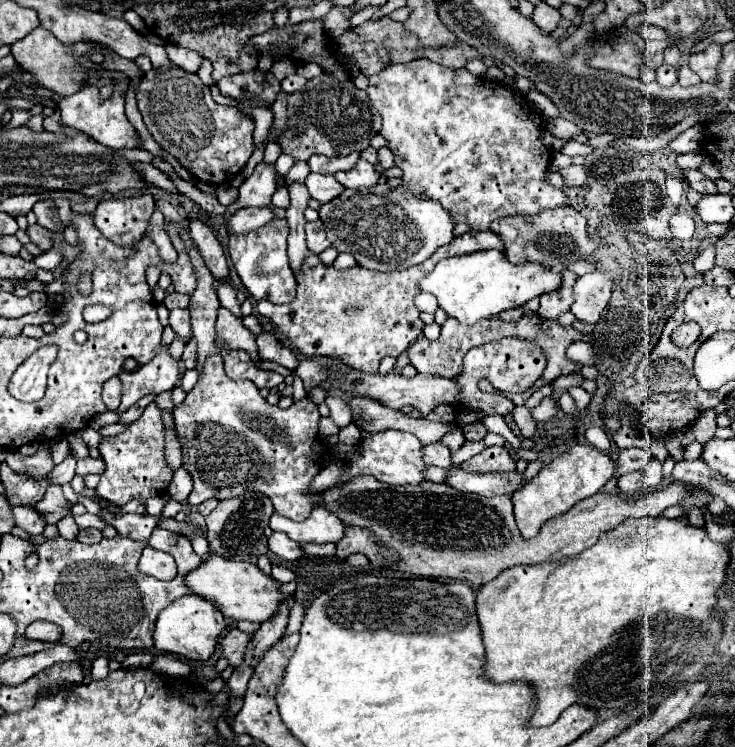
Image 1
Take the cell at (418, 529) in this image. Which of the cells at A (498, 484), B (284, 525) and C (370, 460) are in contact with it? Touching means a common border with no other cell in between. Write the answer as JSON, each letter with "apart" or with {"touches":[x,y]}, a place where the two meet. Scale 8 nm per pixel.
{"A":{"touches":[475,493]},"B":{"touches":[334,514]},"C":{"touches":[381,481]}}

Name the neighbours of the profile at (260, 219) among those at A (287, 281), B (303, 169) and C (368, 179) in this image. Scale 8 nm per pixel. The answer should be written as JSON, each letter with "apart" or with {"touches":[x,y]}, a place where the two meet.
{"A":{"touches":[253,229]},"B":"apart","C":"apart"}

